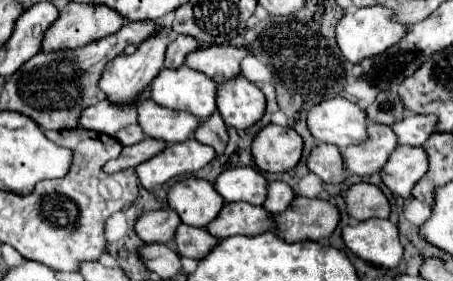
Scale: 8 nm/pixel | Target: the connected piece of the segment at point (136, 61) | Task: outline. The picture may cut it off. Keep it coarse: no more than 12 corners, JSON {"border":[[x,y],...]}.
{"border":[[172,28],[110,60],[98,88],[112,104],[134,104],[156,72]]}

